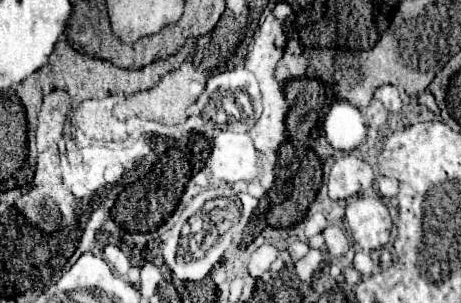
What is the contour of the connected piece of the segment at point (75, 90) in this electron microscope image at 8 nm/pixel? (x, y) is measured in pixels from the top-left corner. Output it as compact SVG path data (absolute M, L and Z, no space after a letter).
M61 38L49 58L49 63L39 69L39 71L31 74L29 78L25 78L25 82L17 84L17 94L27 110L27 126L29 132L35 130L37 126L37 114L41 110L41 102L43 98L55 89L67 90L67 94L73 98L75 104L87 100L87 98L95 98L95 96L107 96L107 94L131 94L131 92L139 92L139 90L149 90L153 88L163 74L179 68L179 64L185 60L185 56L189 54L189 48L183 46L177 54L169 56L167 60L155 60L149 66L143 66L141 70L121 70L117 66L113 66L107 60L99 60L99 58L87 58L83 54L79 54L77 50L73 50L69 46L69 42L65 38Z

